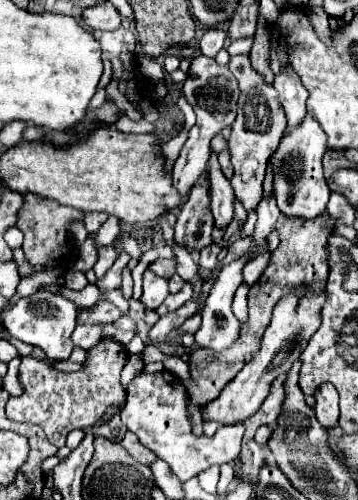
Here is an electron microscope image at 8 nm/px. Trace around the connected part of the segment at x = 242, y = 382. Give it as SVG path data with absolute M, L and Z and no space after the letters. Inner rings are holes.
M301 287L295 293L283 297L273 309L273 319L271 319L271 325L267 327L267 331L263 335L259 355L255 355L237 373L237 377L223 387L221 395L215 401L207 403L201 409L203 421L215 421L219 425L235 425L235 423L243 423L245 419L255 415L257 409L261 407L261 403L265 401L267 393L269 393L269 385L279 375L289 371L293 361L303 353L303 347L307 347L315 329L319 329L323 303L325 303L325 293L317 295L317 299L309 299Z

